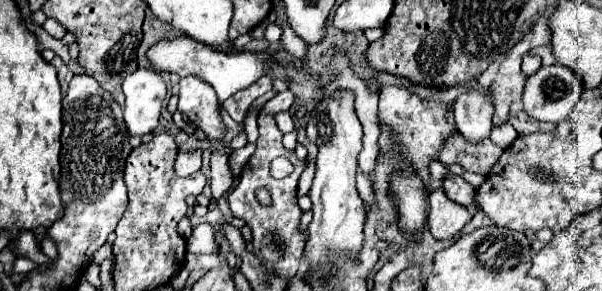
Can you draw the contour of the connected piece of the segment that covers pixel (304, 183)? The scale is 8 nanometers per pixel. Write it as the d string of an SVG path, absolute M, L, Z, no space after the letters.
M309 154L309 164L307 164L307 168L303 170L303 174L301 174L301 178L299 178L299 184L297 184L297 196L307 194L309 188L311 188L313 174L315 174L315 164L313 164L313 160L315 160L315 154L313 154L313 156Z

